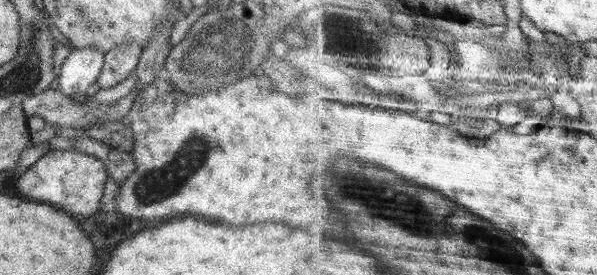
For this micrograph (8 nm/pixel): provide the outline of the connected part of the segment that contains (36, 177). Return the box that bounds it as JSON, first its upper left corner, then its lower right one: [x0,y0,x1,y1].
[16,148,107,216]

